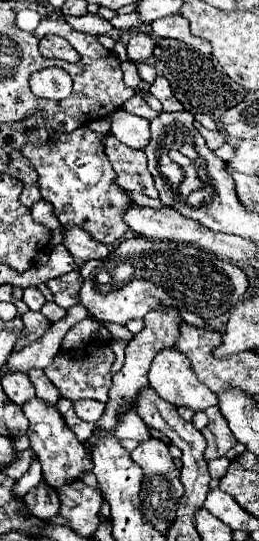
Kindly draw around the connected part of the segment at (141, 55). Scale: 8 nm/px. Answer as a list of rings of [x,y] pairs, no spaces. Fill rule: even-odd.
[[[140,29],[132,31],[130,39],[128,39],[128,47],[126,47],[128,49],[128,61],[134,61],[134,63],[146,61],[152,55],[154,47],[156,47],[156,41],[148,33],[144,33]]]

